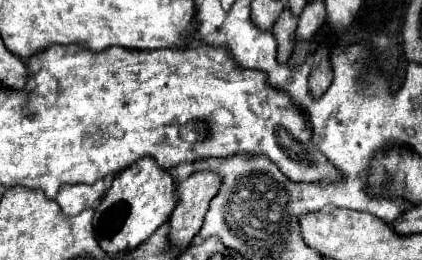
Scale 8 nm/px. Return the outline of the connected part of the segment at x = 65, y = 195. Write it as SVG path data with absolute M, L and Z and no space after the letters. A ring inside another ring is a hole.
M99 180L97 184L85 186L85 184L75 184L75 186L61 186L55 202L61 208L61 214L65 218L71 218L87 208L91 208L101 196L105 194L105 182Z

